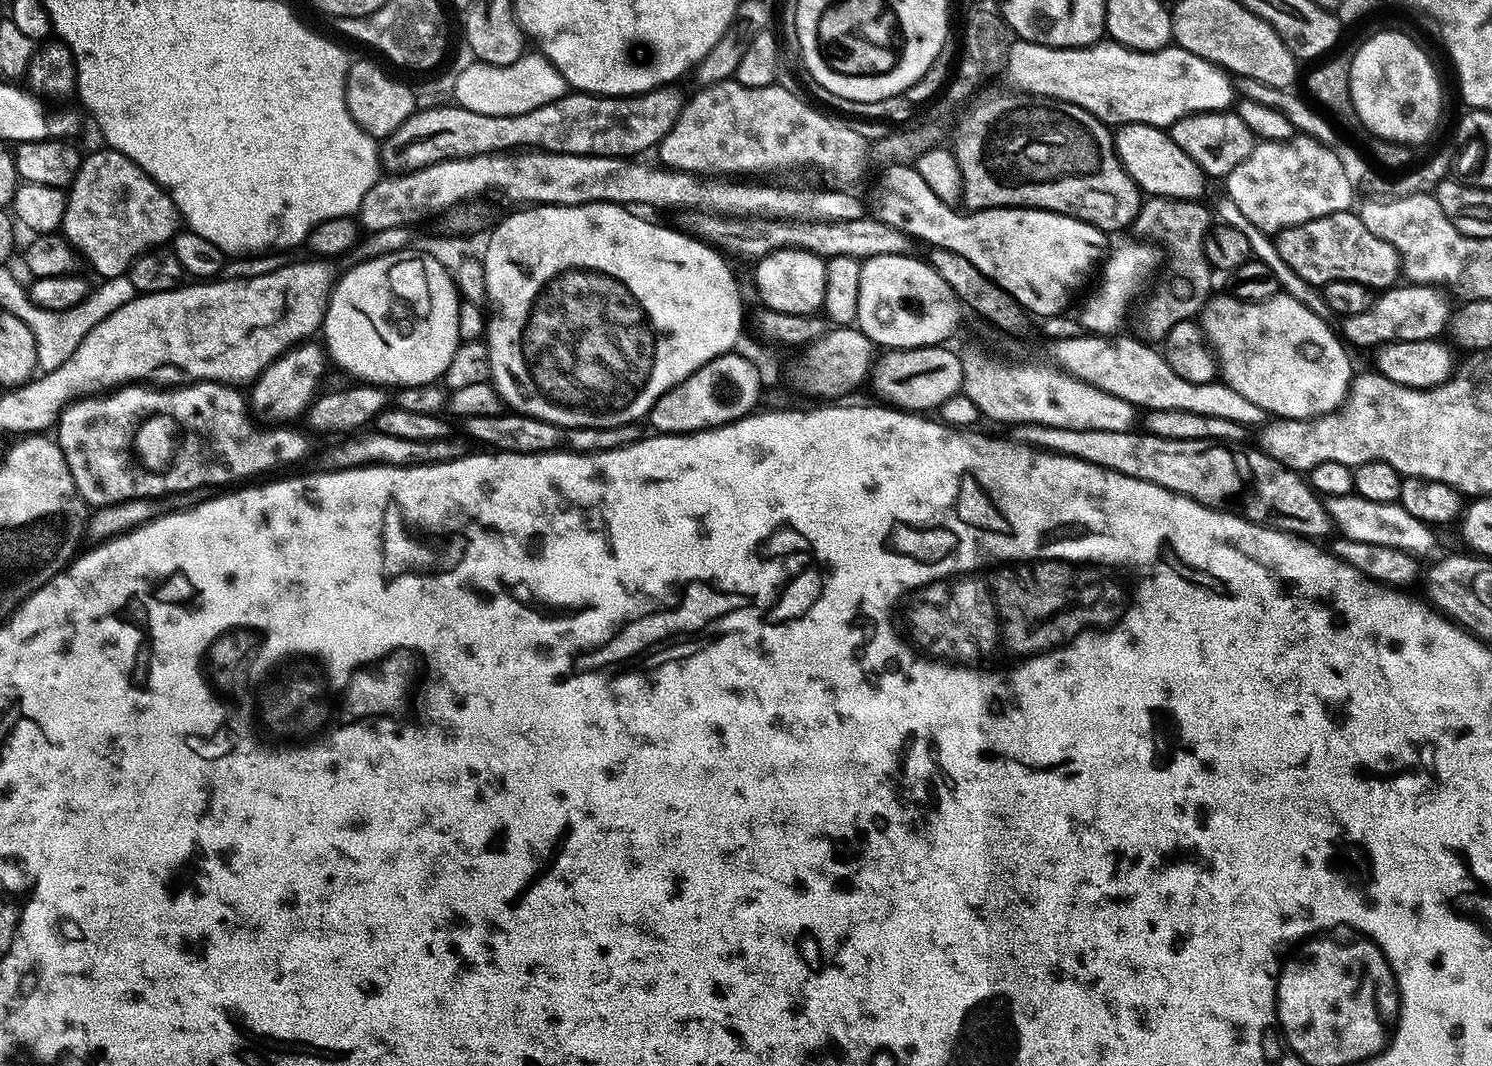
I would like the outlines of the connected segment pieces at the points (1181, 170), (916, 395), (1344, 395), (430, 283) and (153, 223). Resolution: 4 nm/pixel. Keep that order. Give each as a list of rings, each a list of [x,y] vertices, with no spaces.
[[[1122,124],[1115,129],[1114,156],[1127,176],[1140,187],[1141,193],[1154,196],[1173,196],[1179,200],[1203,197],[1206,177],[1194,161],[1181,152],[1163,128],[1149,124]]]
[[[929,346],[927,348],[897,348],[895,350],[888,350],[883,353],[884,357],[879,357],[879,360],[875,363],[874,369],[870,377],[870,385],[874,391],[878,392],[889,405],[895,406],[901,410],[913,414],[928,414],[931,413],[931,408],[933,410],[939,410],[942,406],[942,402],[946,402],[946,398],[950,398],[955,392],[961,391],[964,386],[964,360],[961,357],[956,357],[954,353],[948,349],[948,346]]]
[[[1231,294],[1213,295],[1213,300],[1202,308],[1204,333],[1218,357],[1218,372],[1223,383],[1238,390],[1242,398],[1250,398],[1250,402],[1254,402],[1254,406],[1262,406],[1266,414],[1272,415],[1273,412],[1273,417],[1285,420],[1310,420],[1325,416],[1347,401],[1354,377],[1352,360],[1347,352],[1349,349],[1318,313],[1311,312],[1302,301],[1284,295],[1277,294],[1253,304],[1238,300]]]
[[[405,250],[388,252],[373,260],[360,260],[341,280],[339,277],[335,281],[328,298],[322,325],[327,355],[335,367],[337,364],[345,368],[360,382],[377,386],[432,384],[443,377],[450,358],[454,358],[454,350],[462,342],[458,330],[460,302],[457,281],[430,254]]]
[[[107,146],[101,147],[101,149],[101,152],[92,152],[89,156],[87,153],[87,155],[81,159],[78,174],[74,178],[74,182],[67,189],[66,195],[68,201],[66,202],[66,214],[64,215],[64,223],[62,225],[62,235],[83,259],[84,256],[88,259],[89,266],[100,275],[100,278],[107,278],[109,276],[125,275],[128,271],[128,267],[130,267],[143,252],[148,251],[149,248],[159,248],[167,245],[181,227],[182,217],[180,213],[176,211],[176,204],[172,201],[171,196],[169,196],[159,184],[155,184],[133,160],[126,158],[126,154],[114,152]]]

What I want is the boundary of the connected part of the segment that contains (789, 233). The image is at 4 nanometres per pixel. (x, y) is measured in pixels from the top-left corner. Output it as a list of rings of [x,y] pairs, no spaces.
[[[870,216],[854,220],[814,221],[797,219],[795,221],[769,221],[764,218],[749,221],[748,226],[736,224],[732,228],[735,235],[732,244],[735,250],[758,260],[779,248],[795,247],[814,253],[821,259],[830,257],[848,256],[865,260],[874,256],[898,256],[913,251],[913,239],[896,228],[889,227]]]

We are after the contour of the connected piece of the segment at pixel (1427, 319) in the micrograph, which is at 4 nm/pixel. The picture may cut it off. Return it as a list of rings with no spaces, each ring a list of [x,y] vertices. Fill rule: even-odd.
[[[1404,282],[1399,286],[1381,291],[1373,299],[1370,310],[1362,310],[1362,314],[1343,317],[1343,339],[1349,345],[1357,344],[1360,348],[1372,350],[1382,344],[1418,342],[1443,337],[1443,332],[1445,335],[1454,316],[1454,307],[1452,308],[1452,304],[1444,292],[1447,291],[1440,286],[1411,282]]]

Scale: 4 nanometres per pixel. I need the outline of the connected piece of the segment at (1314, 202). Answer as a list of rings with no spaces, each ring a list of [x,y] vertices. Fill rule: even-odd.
[[[1309,138],[1295,142],[1260,142],[1255,145],[1247,158],[1226,177],[1228,196],[1232,204],[1260,232],[1275,234],[1283,228],[1298,226],[1326,214],[1346,212],[1352,205],[1353,177],[1343,168],[1343,164],[1331,147],[1325,147]]]

